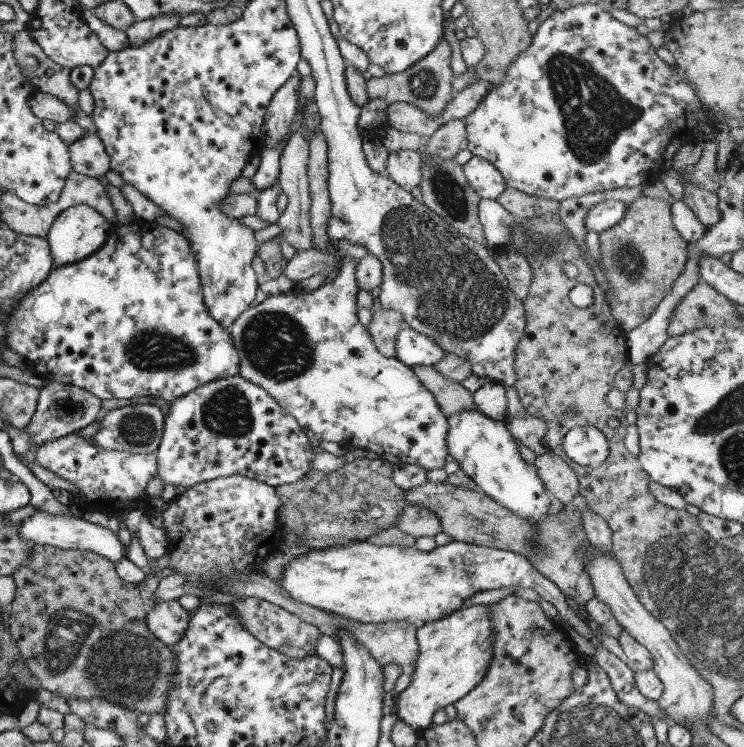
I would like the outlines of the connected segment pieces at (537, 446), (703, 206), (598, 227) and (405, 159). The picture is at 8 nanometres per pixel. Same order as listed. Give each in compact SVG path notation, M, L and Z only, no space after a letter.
M525 412L525 416L519 418L508 418L505 422L506 429L509 431L511 438L517 440L535 456L543 456L548 449L545 447L545 432L547 432L547 424L543 418L533 416Z
M682 184L685 192L683 202L693 211L693 214L703 224L704 230L715 226L719 222L719 209L717 195L704 191L693 184Z
M608 199L594 204L583 220L583 226L587 232L605 232L611 226L615 226L623 218L627 205L614 199Z
M412 150L391 151L385 162L388 177L399 188L410 190L422 180L420 153Z

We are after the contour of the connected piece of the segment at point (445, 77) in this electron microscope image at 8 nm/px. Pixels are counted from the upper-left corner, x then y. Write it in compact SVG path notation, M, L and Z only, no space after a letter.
M441 36L437 46L432 48L427 56L413 63L399 73L383 75L381 78L371 77L365 82L365 92L367 92L367 103L375 98L382 98L387 104L396 102L409 102L419 108L427 116L441 116L443 108L450 101L452 88L452 73L449 67L451 58L451 48L448 42Z

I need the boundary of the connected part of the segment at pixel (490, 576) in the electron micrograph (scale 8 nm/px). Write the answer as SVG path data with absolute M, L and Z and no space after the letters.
M364 541L342 548L333 545L322 549L305 552L284 566L278 585L291 598L295 598L295 602L303 602L307 606L361 624L405 621L418 629L422 624L441 620L459 610L464 601L477 592L509 586L534 590L555 608L557 619L593 645L595 654L592 661L595 660L594 664L605 672L613 692L622 704L651 718L665 721L657 702L639 694L631 669L599 644L587 622L575 616L575 612L569 608L561 591L548 578L539 574L523 556L463 541L449 541L429 552L418 551L414 546L378 547Z

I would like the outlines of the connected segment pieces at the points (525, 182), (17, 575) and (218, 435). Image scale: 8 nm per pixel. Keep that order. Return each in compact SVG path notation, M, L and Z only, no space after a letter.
M593 1L578 4L563 11L553 11L536 28L529 46L515 56L515 60L502 71L497 84L487 93L487 96L477 104L475 110L464 119L467 150L473 156L490 162L503 177L506 187L519 192L541 198L549 198L560 202L567 198L583 196L587 192L603 192L614 188L631 188L640 184L650 184L658 176L670 168L673 154L681 147L684 134L690 128L690 118L687 116L693 110L692 118L699 118L699 112L705 112L703 104L699 102L691 82L684 78L685 74L677 66L667 66L656 50L651 47L645 36L639 35L635 28L627 26L609 13L594 4Z
M34 544L29 548L27 562L21 564L11 575L15 584L13 600L9 606L9 616L5 618L9 626L9 634L13 642L17 644L19 655L23 658L24 664L32 676L37 678L41 688L54 692L57 696L67 698L79 698L89 700L89 698L103 698L113 704L125 706L127 710L133 710L138 714L162 714L165 708L165 696L167 688L171 686L171 676L175 674L175 657L171 654L168 646L161 644L149 632L145 626L146 603L141 601L137 585L126 583L117 576L113 562L99 556L95 552L79 549L58 549L52 546Z
M237 374L232 377L205 383L170 402L169 411L164 416L163 432L161 433L158 447L155 450L155 456L157 456L157 458L155 458L155 460L157 460L155 475L159 476L159 480L161 480L163 484L169 484L169 486L181 486L181 488L186 489L211 479L231 475L246 476L247 478L261 481L275 488L282 484L297 482L297 480L303 478L303 476L312 469L311 461L315 454L313 454L311 450L312 448L309 447L309 443L310 440L306 434L303 434L303 431L299 428L295 419L289 415L288 412L285 412L283 408L281 408L275 400L263 390L263 388L256 384L251 384L250 382L247 382L247 380L243 380L243 378Z

